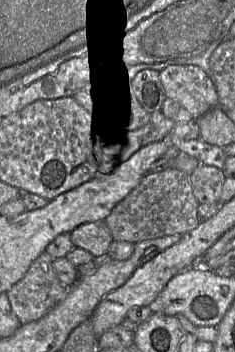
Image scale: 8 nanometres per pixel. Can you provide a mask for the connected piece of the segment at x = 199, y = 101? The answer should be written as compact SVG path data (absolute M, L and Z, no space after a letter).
M170 65L160 71L160 80L166 97L177 101L193 119L219 107L213 80L197 65Z

